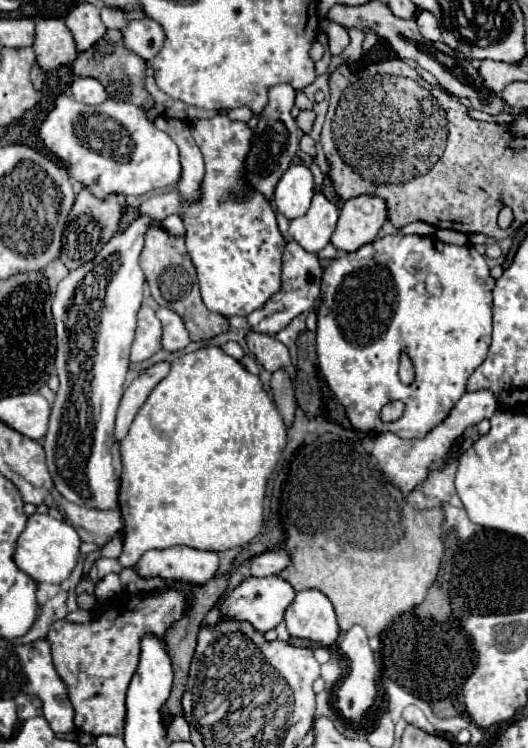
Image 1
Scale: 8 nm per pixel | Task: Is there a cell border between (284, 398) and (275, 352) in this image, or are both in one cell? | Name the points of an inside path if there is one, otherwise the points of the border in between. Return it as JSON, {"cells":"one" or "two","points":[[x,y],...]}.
{"cells":"two","points":[[269,374],[272,374],[273,372],[276,372],[280,369],[285,369],[289,371],[291,378],[295,380]]}

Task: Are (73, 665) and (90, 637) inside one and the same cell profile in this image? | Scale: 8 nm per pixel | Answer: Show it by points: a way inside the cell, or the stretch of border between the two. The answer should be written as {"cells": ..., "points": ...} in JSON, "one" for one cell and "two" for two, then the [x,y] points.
{"cells":"one","points":[[74,651]]}

